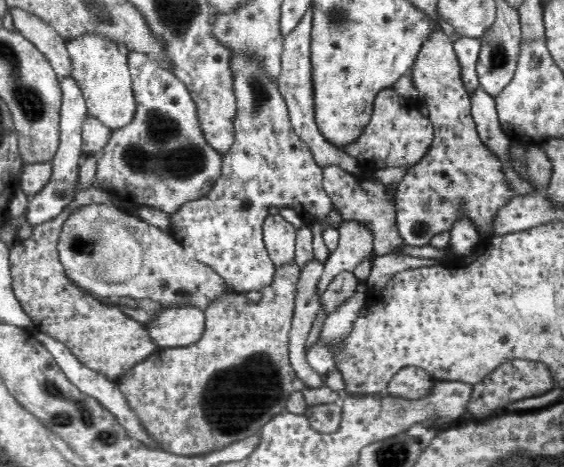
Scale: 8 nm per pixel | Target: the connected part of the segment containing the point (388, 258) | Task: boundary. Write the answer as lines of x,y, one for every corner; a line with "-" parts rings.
389,253
384,255
375,255
370,266
370,273
365,285
368,288
385,288
387,282
403,270
411,268
421,268
422,266
434,266
443,264
443,262
434,258
415,258
414,256
405,256
404,254

